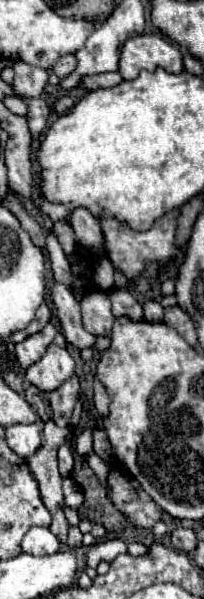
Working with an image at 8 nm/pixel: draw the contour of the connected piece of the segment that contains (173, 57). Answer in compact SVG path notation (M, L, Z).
M140 34L124 42L118 70L124 80L134 80L140 70L154 72L156 68L180 74L184 70L180 50L156 34Z

